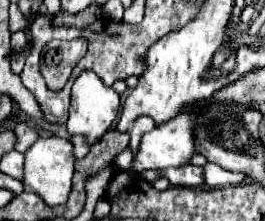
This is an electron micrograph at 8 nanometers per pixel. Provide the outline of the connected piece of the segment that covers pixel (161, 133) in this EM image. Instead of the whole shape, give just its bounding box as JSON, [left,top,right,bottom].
[131,114,195,172]

